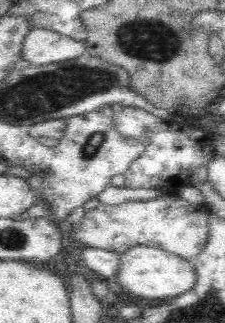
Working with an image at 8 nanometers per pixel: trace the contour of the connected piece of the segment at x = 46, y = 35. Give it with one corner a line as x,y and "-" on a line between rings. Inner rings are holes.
32,29
24,37
22,56
32,66
72,61
85,55
85,42
64,37
47,29

